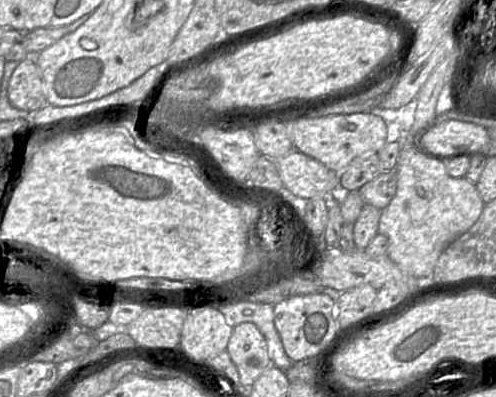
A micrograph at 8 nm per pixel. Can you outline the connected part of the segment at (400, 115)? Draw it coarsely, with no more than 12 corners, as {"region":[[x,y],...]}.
{"region":[[415,97],[398,109],[375,107],[387,127],[387,142],[409,134],[418,106]]}

